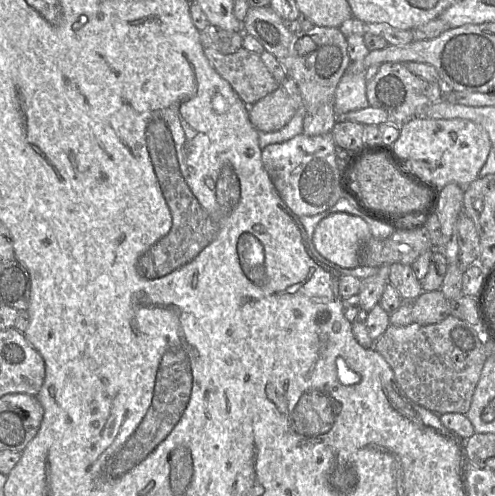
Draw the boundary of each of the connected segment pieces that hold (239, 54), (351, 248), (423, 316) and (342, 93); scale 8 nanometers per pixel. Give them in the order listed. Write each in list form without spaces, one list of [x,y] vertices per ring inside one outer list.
[[[201,31],[204,54],[213,68],[224,78],[240,99],[253,105],[279,87],[259,54],[244,47],[232,54],[219,52],[212,44],[207,31]]]
[[[337,212],[317,225],[314,250],[327,264],[356,268],[361,265],[361,250],[371,237],[369,225],[362,217]]]
[[[441,290],[423,291],[413,301],[413,320],[421,325],[435,324],[451,315],[451,301]]]
[[[345,73],[342,76],[334,96],[337,117],[370,106],[366,86],[367,80],[364,73]]]

